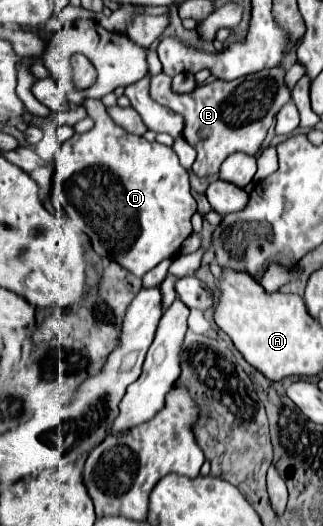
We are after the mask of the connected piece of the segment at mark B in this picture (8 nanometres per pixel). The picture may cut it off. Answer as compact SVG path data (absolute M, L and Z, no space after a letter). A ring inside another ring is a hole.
M281 65L249 75L249 83L243 83L243 89L195 89L191 93L177 95L171 91L171 77L153 75L149 91L153 101L185 117L183 137L197 151L193 173L199 177L217 175L221 163L231 153L243 151L247 155L255 155L269 127L273 125L275 115L291 99L291 91L285 85L285 71ZM273 97L275 97L275 109L273 109Z

